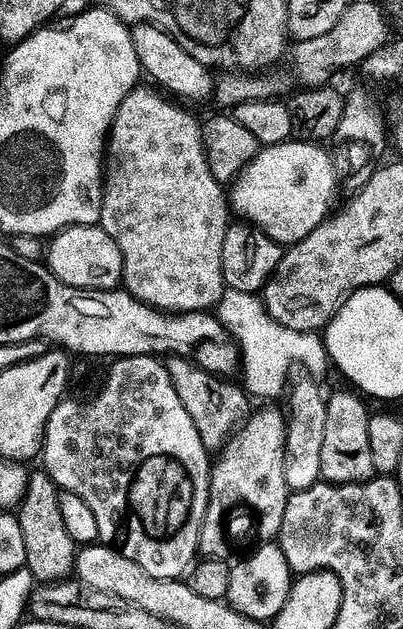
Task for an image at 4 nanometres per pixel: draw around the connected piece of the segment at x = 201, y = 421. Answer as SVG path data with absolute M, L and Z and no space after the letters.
M170 357L166 363L168 373L171 374L172 385L179 400L186 407L187 414L199 430L199 438L207 450L224 449L238 427L244 424L252 415L250 397L237 383L226 379L213 377L209 372L203 371L186 357Z

